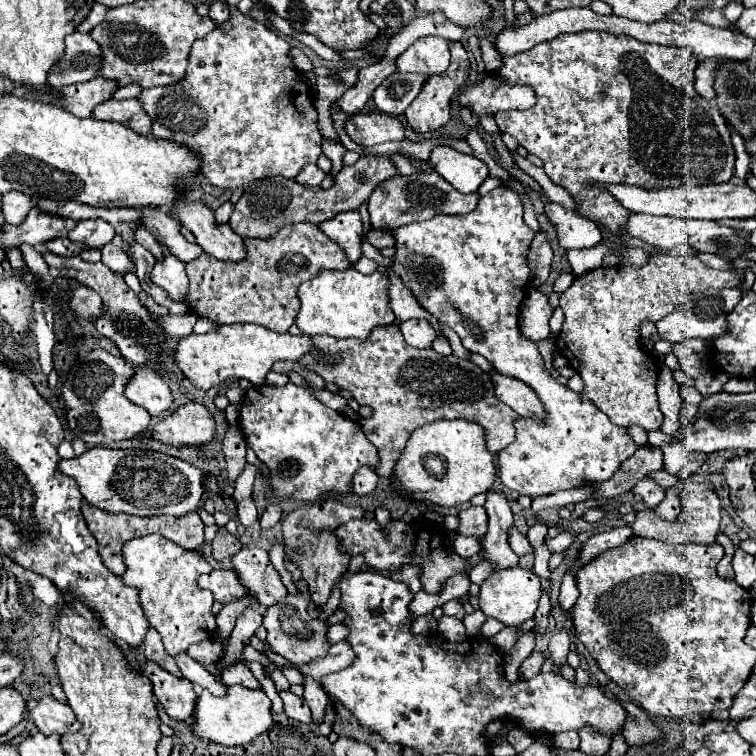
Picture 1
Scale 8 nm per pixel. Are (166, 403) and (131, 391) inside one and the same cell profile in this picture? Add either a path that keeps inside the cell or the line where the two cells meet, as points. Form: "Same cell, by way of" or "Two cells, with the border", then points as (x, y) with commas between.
Same cell, by way of (162, 405)

